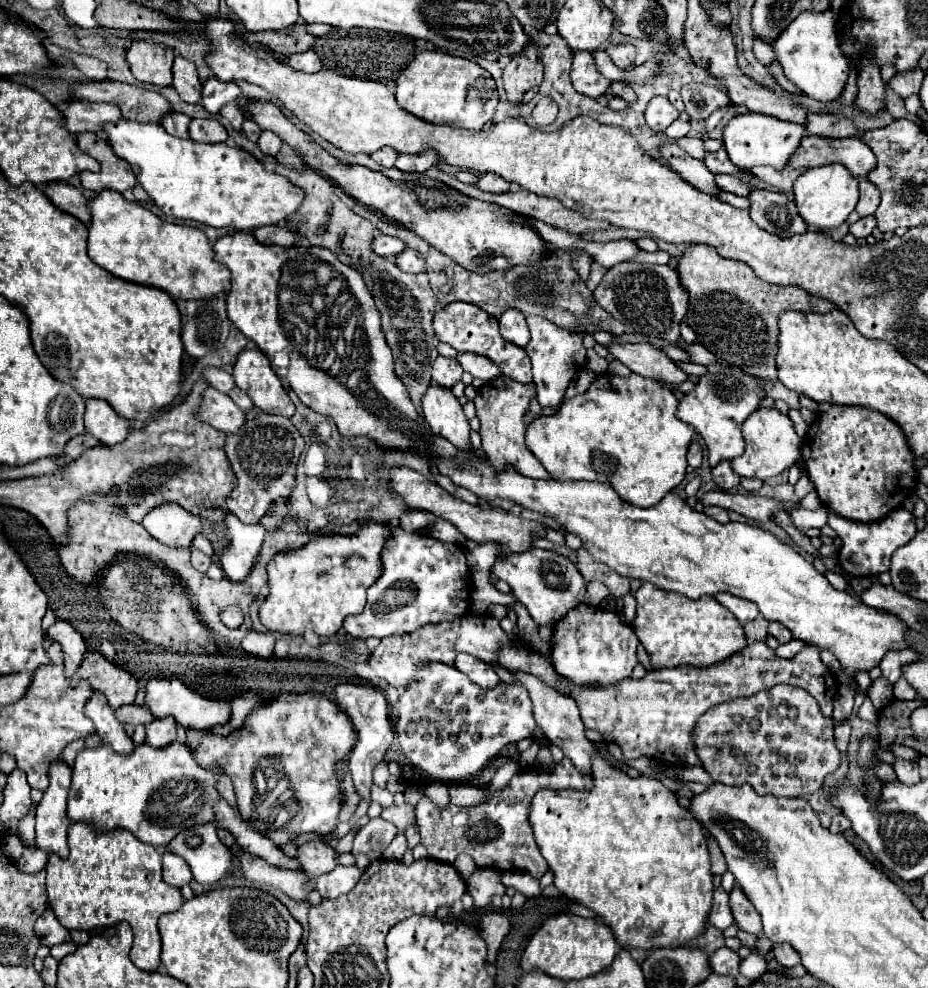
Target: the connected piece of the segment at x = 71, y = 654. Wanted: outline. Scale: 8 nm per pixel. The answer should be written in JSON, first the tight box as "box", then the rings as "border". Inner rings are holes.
{"box":[48,620,86,678],"border":[[[58,620],[54,626],[50,626],[48,636],[52,640],[56,640],[62,650],[64,650],[64,674],[66,678],[72,678],[78,670],[78,664],[82,664],[84,660],[84,652],[86,652],[86,644],[84,638],[72,628],[72,624]]]}

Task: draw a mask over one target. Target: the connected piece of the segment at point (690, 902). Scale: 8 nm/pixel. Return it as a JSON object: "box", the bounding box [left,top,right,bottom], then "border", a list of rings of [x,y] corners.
{"box":[528,756,712,950],"border":[[[594,756],[592,758],[592,772],[590,772],[592,780],[594,780],[594,788],[590,790],[550,790],[550,788],[542,788],[534,794],[532,802],[530,802],[530,812],[528,812],[528,820],[536,838],[536,844],[542,852],[542,856],[546,858],[550,870],[554,872],[554,884],[556,888],[566,894],[570,900],[576,900],[588,908],[592,908],[596,914],[602,916],[602,920],[612,928],[612,932],[618,936],[618,944],[624,946],[626,950],[630,948],[644,948],[644,950],[654,950],[654,948],[664,948],[664,946],[682,946],[684,942],[696,938],[704,926],[706,926],[706,918],[708,912],[712,908],[712,872],[710,872],[710,858],[708,858],[708,848],[706,848],[706,836],[704,830],[700,826],[700,822],[692,816],[690,810],[682,808],[676,802],[676,796],[656,778],[650,776],[628,776],[620,770],[616,770],[614,766],[610,766],[602,756]]]}

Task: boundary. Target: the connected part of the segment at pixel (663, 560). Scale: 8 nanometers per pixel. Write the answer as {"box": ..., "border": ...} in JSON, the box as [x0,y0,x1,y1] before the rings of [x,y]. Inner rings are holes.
{"box":[432,440,908,690],"border":[[[442,440],[444,454],[434,454],[432,458],[438,458],[438,470],[440,474],[448,476],[454,484],[464,486],[472,490],[478,498],[484,498],[486,502],[504,498],[522,504],[522,508],[536,510],[548,518],[552,518],[558,524],[564,524],[568,532],[582,538],[584,548],[598,560],[608,564],[612,570],[616,570],[622,576],[628,578],[640,578],[644,582],[652,582],[664,590],[678,592],[690,598],[700,598],[704,594],[716,596],[718,592],[730,592],[738,598],[746,598],[754,602],[760,610],[760,614],[766,620],[776,620],[784,624],[796,640],[802,640],[806,644],[814,644],[822,650],[830,650],[838,662],[842,664],[842,670],[848,678],[848,688],[856,690],[856,672],[870,672],[874,666],[880,664],[882,656],[888,650],[902,650],[908,648],[906,632],[908,626],[888,614],[880,612],[876,608],[866,606],[860,598],[854,594],[836,590],[824,574],[820,574],[812,562],[808,562],[804,556],[800,556],[794,548],[788,544],[782,544],[774,534],[740,522],[730,524],[718,524],[704,512],[692,510],[676,492],[668,492],[664,500],[660,500],[656,506],[650,508],[638,508],[634,504],[626,504],[618,498],[618,492],[610,488],[610,484],[600,482],[584,482],[584,484],[562,484],[558,480],[532,480],[518,472],[506,470],[502,474],[496,474],[488,460],[476,458],[474,452],[462,452],[456,450],[450,442]]]}

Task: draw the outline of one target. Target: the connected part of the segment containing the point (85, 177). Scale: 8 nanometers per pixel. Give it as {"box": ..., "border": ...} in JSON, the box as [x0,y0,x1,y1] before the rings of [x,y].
{"box":[76,132,136,192],"border":[[[82,132],[76,136],[76,144],[82,152],[90,154],[92,158],[96,158],[100,162],[98,174],[92,174],[92,172],[80,174],[80,182],[84,188],[94,190],[94,192],[102,192],[104,188],[116,190],[116,192],[134,188],[136,176],[134,176],[130,164],[126,164],[126,160],[116,158],[110,144],[104,138],[96,140],[96,134]]]}

